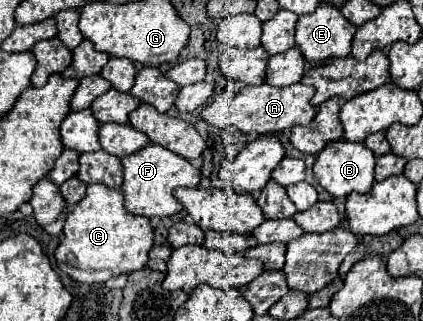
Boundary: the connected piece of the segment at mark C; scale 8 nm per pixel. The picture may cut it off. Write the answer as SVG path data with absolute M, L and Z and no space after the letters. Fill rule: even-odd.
M88 185L86 197L66 215L64 239L56 249L58 267L76 281L104 283L114 275L144 269L154 245L154 229L148 217L126 213L120 189Z

